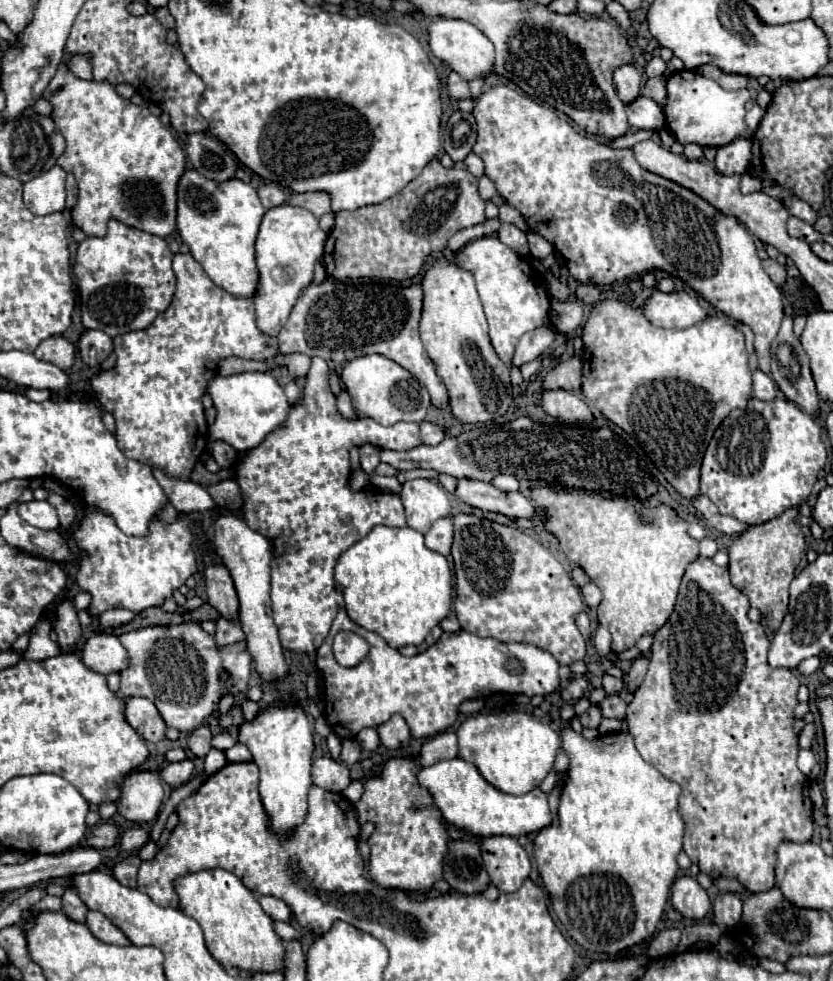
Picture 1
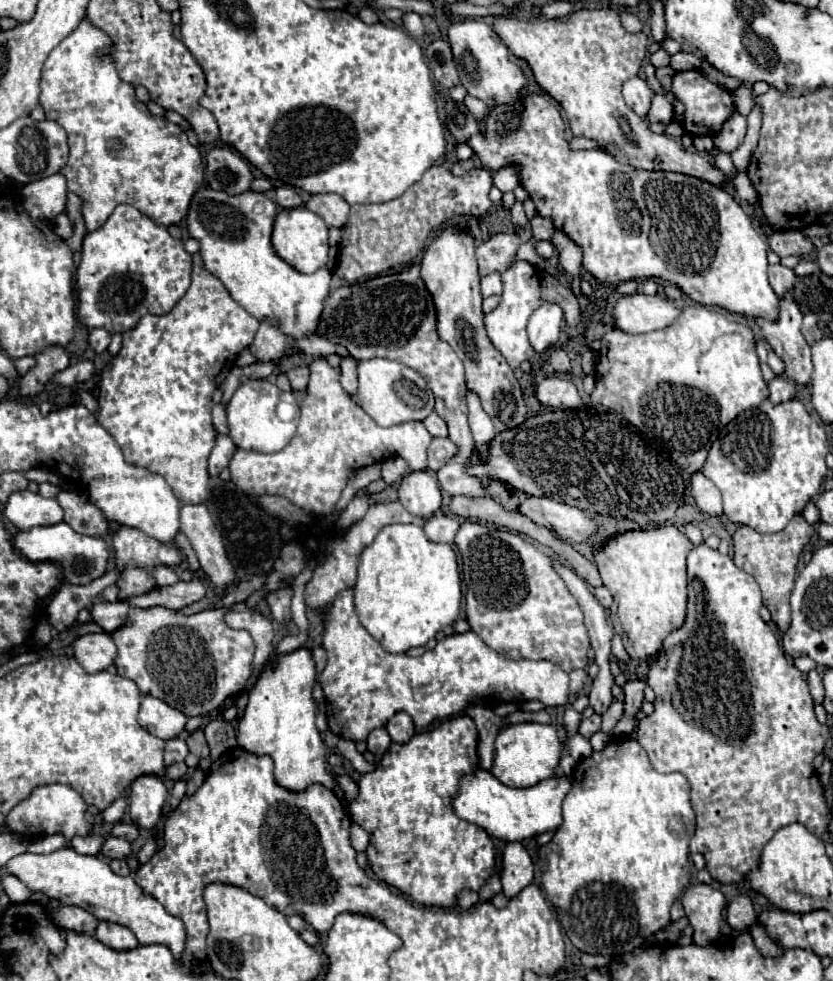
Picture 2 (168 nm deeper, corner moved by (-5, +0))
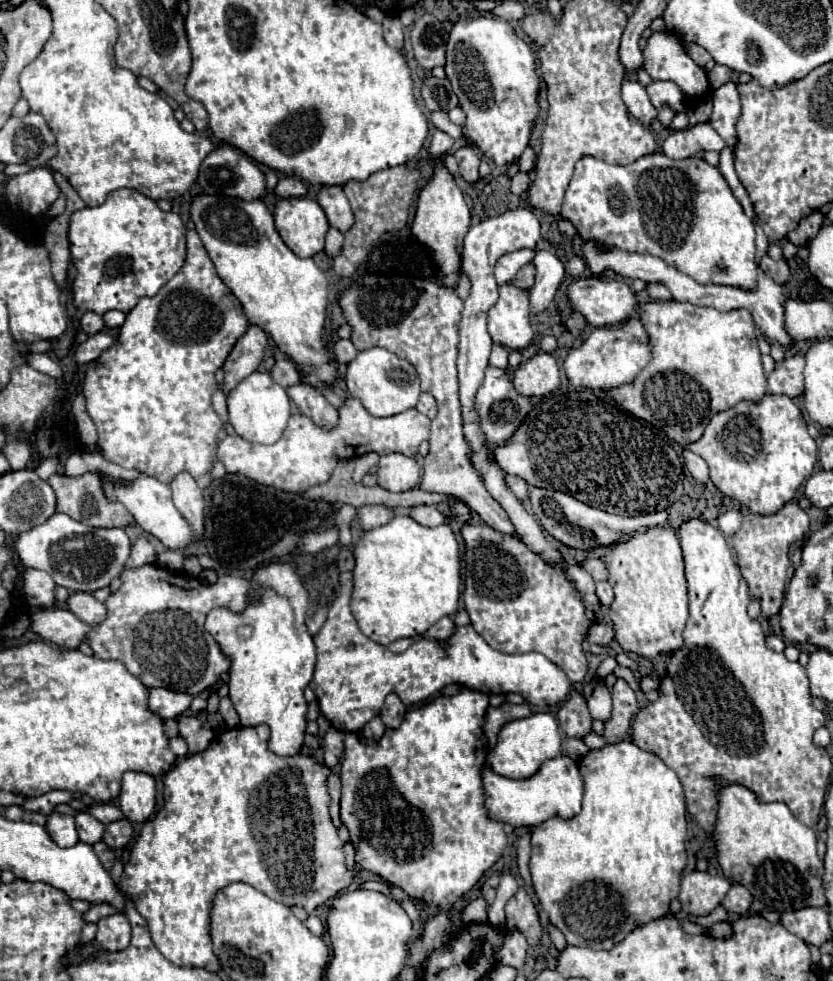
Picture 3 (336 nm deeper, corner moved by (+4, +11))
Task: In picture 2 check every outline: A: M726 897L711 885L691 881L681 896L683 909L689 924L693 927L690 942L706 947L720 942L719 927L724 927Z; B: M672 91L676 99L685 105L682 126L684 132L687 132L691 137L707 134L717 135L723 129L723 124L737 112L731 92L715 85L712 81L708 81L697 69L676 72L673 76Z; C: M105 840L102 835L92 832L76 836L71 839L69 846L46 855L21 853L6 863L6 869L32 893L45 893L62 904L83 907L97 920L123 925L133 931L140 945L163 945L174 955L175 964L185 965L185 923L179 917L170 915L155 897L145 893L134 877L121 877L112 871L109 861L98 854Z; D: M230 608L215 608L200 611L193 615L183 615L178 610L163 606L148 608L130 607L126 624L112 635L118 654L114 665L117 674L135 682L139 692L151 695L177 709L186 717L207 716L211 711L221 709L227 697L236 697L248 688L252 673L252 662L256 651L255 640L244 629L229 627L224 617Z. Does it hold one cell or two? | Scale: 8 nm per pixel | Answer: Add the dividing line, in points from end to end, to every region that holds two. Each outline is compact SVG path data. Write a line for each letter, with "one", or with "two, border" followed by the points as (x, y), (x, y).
A: one
B: one
C: two, border (69, 846), (79, 854), (98, 855)
D: one

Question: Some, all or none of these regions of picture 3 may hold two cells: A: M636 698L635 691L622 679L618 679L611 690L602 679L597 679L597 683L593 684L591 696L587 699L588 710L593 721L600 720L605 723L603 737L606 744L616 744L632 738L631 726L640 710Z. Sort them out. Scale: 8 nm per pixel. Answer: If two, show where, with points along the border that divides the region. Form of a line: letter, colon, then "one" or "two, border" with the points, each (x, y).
A: two, border (610, 690), (612, 709), (605, 723)

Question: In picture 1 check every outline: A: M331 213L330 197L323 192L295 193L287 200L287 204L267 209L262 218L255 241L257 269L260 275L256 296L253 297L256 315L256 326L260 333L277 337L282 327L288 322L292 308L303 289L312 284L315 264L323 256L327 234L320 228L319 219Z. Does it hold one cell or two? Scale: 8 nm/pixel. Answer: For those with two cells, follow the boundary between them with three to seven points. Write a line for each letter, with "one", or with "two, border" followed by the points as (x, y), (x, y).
A: two, border (287, 204), (305, 208), (318, 220)

